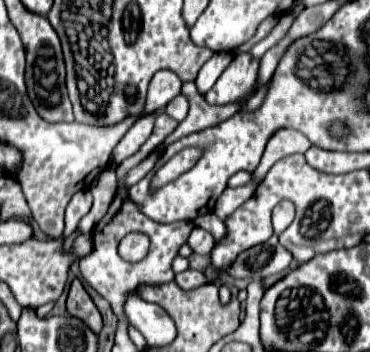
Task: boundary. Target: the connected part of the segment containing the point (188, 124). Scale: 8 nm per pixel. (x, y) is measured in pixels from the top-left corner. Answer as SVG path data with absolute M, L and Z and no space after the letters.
M184 83L182 85L182 91L190 99L190 111L188 111L186 119L166 137L166 143L164 145L170 145L174 141L178 141L180 137L190 135L194 131L200 131L200 129L206 129L210 125L222 123L224 119L228 119L234 113L238 113L242 109L242 105L246 103L246 101L240 101L240 103L234 103L234 105L222 105L222 107L208 105L206 99L198 93L198 89L196 89L194 83Z

